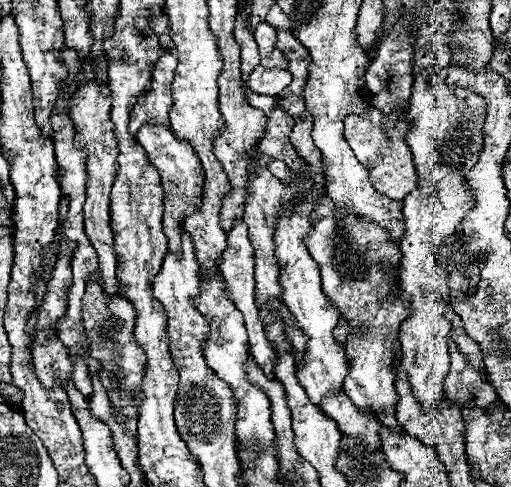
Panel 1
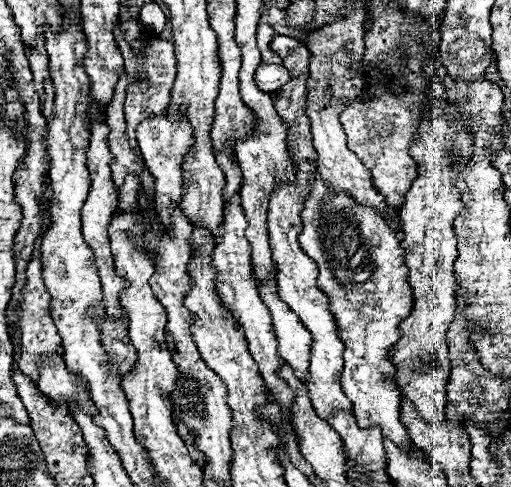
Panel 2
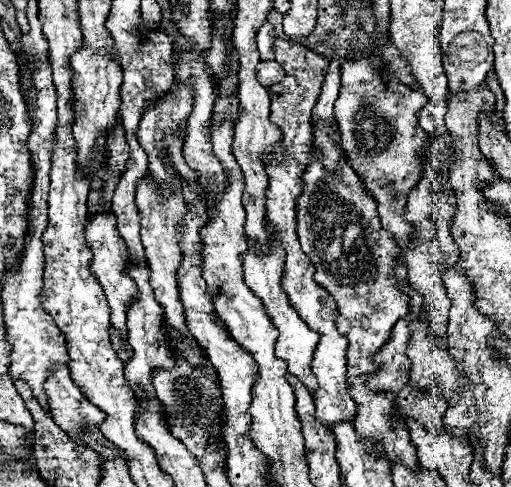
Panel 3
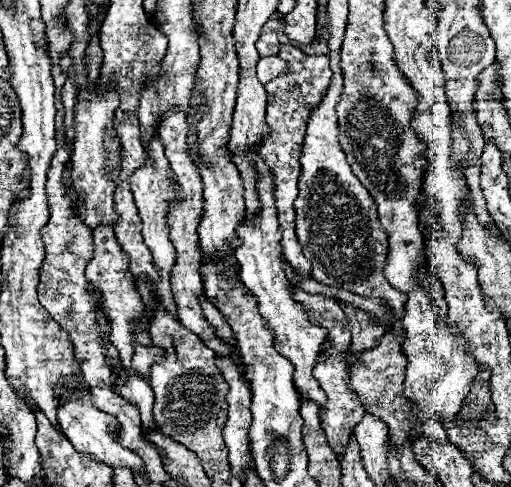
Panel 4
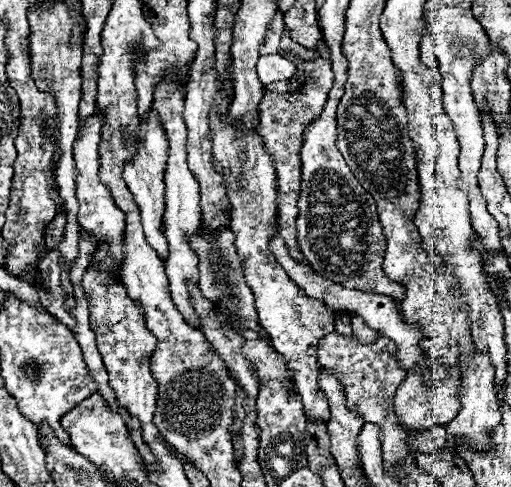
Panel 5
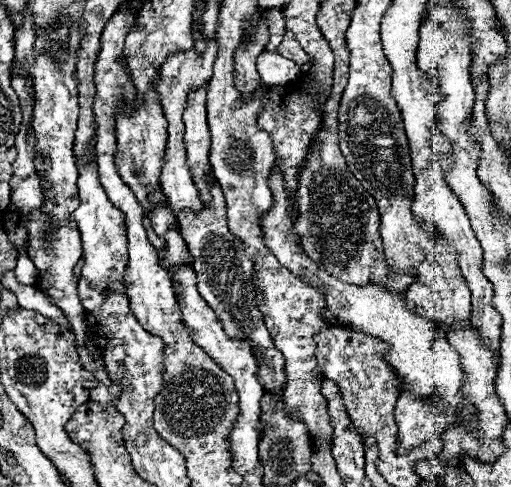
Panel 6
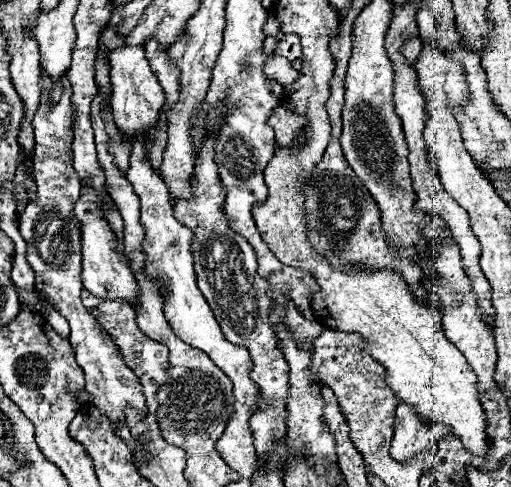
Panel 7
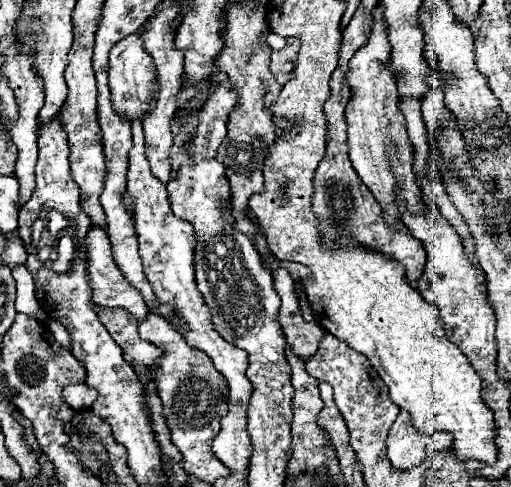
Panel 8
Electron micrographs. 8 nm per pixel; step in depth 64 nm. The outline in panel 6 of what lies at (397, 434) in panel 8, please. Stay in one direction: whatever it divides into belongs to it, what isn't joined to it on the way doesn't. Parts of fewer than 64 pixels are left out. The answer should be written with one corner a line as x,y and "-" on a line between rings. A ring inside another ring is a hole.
400,392
398,404
394,408
396,424
398,424
398,440
396,454
410,452
426,442
434,434
446,432
452,422
452,412
442,412
436,404
428,404
420,398
414,398
408,392

